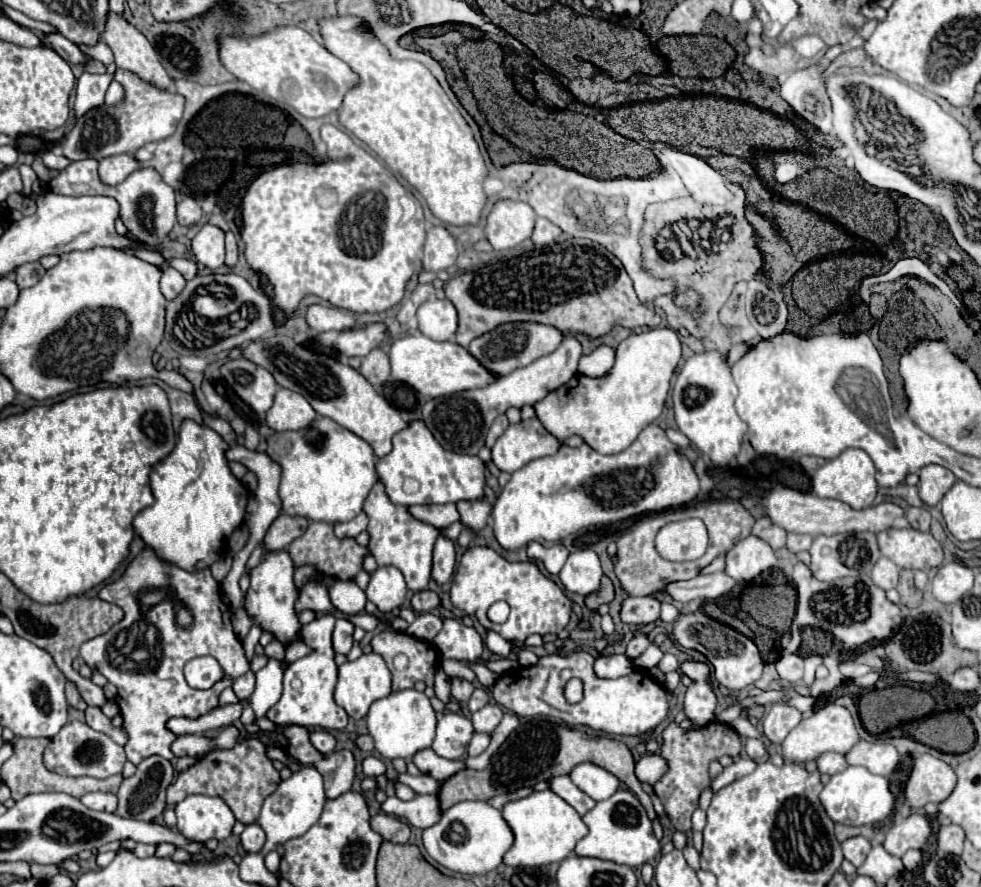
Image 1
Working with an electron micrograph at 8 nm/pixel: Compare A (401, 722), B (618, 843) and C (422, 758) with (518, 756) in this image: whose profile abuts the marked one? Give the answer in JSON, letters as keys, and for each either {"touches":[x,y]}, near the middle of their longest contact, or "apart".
{"A":"apart","B":{"touches":[639,801]},"C":{"touches":[455,773]}}

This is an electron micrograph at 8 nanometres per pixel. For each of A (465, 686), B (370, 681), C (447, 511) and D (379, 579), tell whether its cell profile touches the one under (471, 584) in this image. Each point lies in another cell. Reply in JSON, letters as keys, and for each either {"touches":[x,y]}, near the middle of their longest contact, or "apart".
{"A":"apart","B":"apart","C":"apart","D":"apart"}

